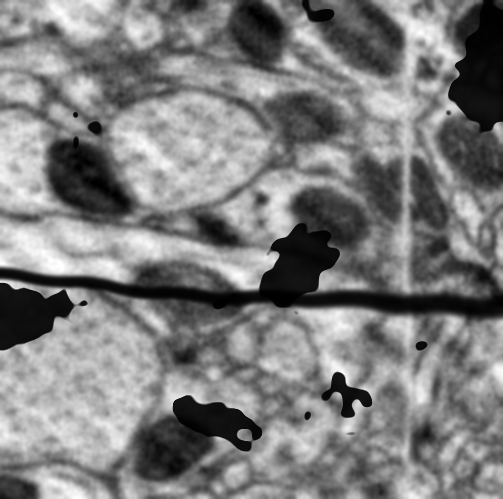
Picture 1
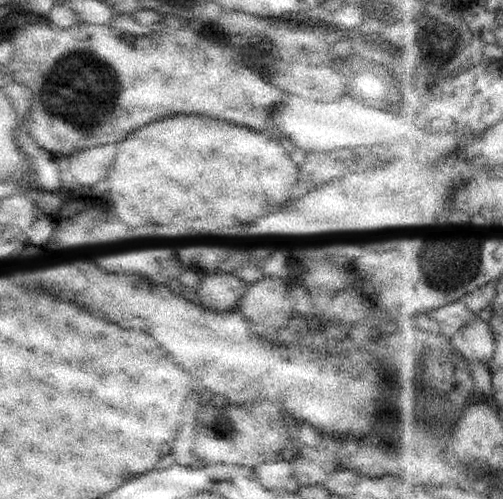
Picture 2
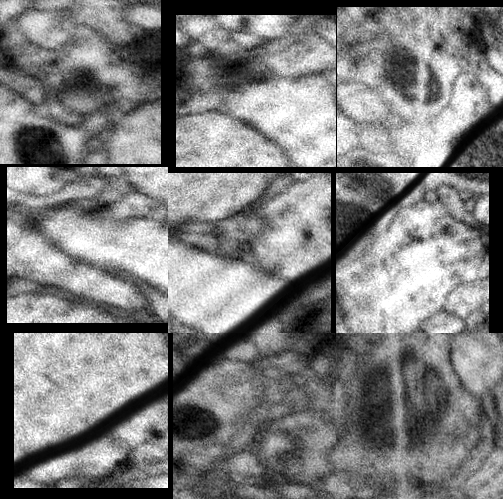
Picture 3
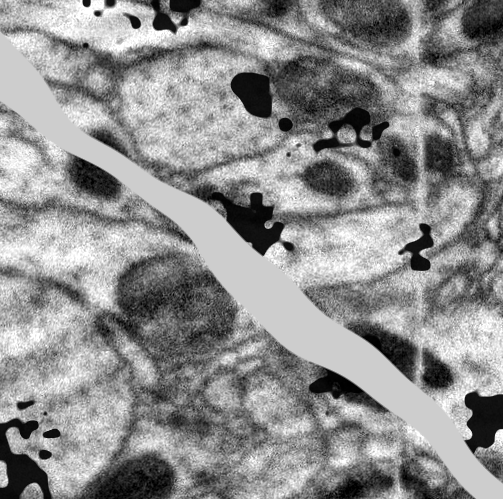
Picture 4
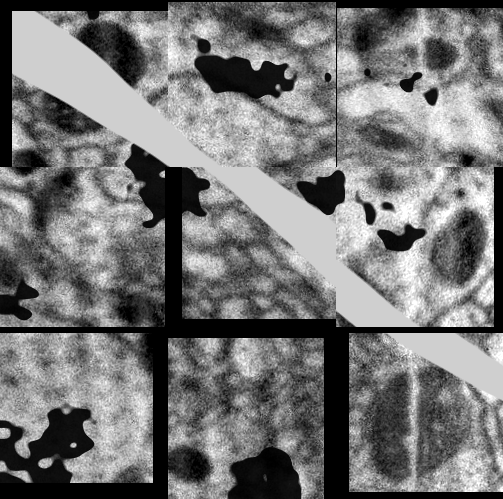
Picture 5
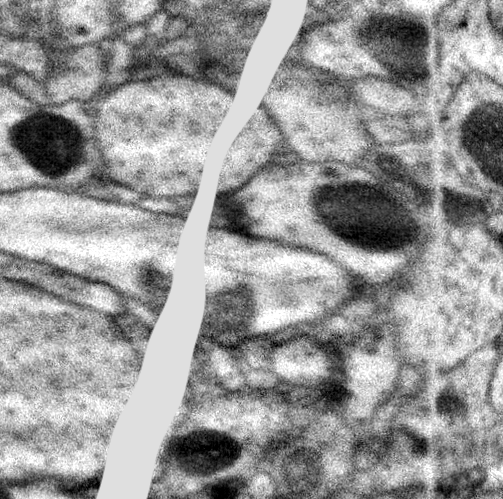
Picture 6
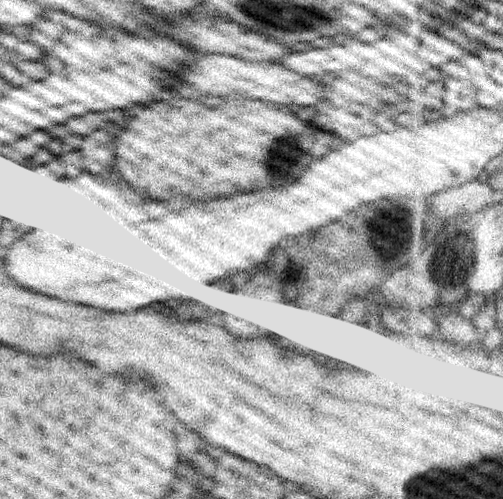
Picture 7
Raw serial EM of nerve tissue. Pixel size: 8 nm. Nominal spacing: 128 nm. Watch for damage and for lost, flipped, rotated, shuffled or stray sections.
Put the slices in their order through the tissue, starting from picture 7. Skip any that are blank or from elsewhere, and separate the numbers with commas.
7, 2, 5, 3, 6, 1, 4

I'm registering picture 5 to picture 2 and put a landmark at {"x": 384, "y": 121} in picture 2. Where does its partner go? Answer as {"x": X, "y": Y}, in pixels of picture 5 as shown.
{"x": 397, "y": 92}

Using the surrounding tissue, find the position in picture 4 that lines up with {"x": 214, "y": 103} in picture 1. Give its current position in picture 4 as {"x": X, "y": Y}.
{"x": 233, "y": 68}

